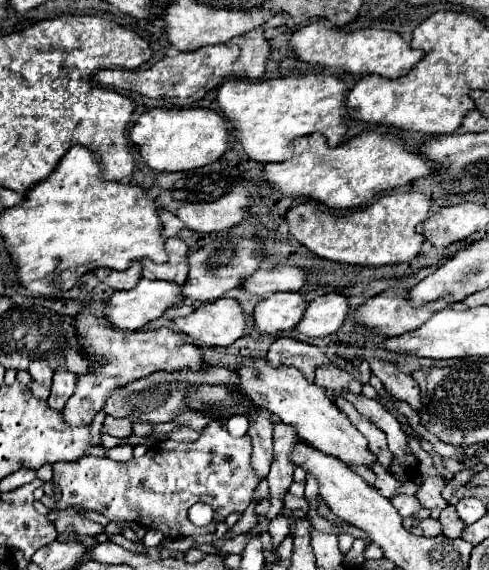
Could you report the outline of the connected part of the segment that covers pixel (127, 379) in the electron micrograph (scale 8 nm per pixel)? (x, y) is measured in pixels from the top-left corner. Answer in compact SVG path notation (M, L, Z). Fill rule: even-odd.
M82 313L76 319L76 331L82 343L82 349L88 359L102 361L108 359L106 365L96 363L94 373L82 375L76 383L74 395L68 399L62 415L64 423L70 427L86 427L92 423L94 415L104 407L106 397L118 389L120 385L128 385L136 379L142 379L156 371L204 371L208 365L204 361L202 351L188 343L180 333L174 333L166 327L154 329L154 331L122 331L116 327L104 327L100 321L96 321L94 315Z

